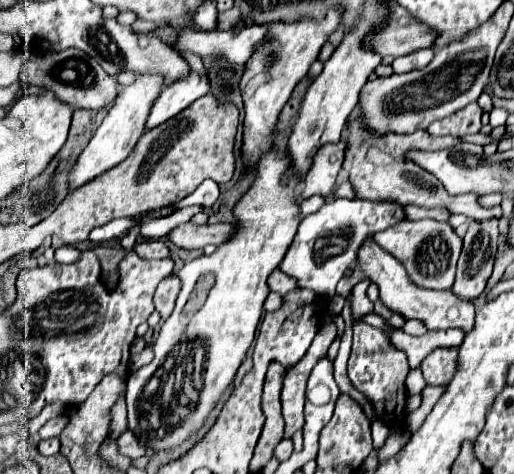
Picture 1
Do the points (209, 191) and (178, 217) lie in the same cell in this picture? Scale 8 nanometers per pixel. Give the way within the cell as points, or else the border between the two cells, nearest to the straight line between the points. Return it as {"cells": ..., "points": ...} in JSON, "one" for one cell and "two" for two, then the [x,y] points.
{"cells":"two","points":[[175,208],[183,209],[184,207],[190,207],[194,205],[202,205],[203,207],[205,207]]}

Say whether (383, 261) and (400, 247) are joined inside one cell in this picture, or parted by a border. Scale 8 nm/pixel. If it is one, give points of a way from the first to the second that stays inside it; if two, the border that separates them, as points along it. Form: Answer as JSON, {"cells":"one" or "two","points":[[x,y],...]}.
{"cells":"two","points":[[372,238],[375,244],[378,244],[389,254],[392,254],[403,264],[413,284],[424,289],[436,291],[450,289]]}

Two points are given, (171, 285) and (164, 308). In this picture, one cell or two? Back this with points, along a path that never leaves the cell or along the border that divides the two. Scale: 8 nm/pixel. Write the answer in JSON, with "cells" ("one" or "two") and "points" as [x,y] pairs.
{"cells":"one","points":[[173,292]]}

